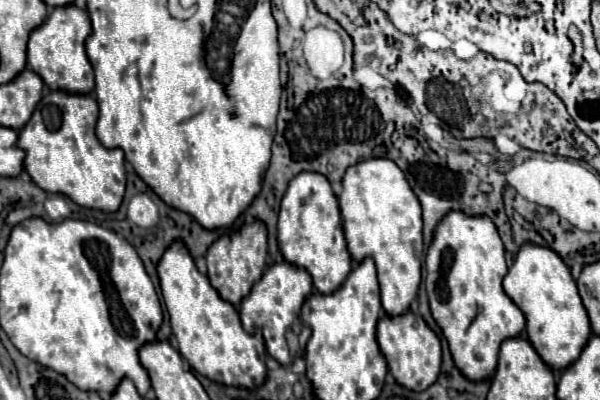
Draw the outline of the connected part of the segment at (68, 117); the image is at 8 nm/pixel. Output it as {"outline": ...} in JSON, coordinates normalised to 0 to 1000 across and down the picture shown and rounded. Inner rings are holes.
{"outline":[[[102,223],[82,228],[32,328],[28,363],[42,378],[42,428],[68,473],[105,483],[148,523],[195,528],[208,483],[208,398],[202,373],[175,373],[162,353],[162,278],[155,238],[128,238]]]}

